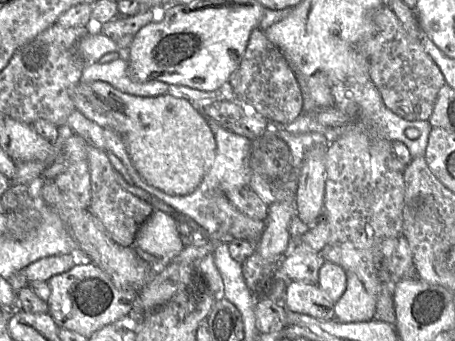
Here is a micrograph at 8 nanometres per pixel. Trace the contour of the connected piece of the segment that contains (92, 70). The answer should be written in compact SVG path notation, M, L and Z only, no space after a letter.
M121 57L110 63L92 63L83 67L79 82L106 82L119 91L143 97L166 95L170 85L161 81L136 82L128 74L128 58Z

